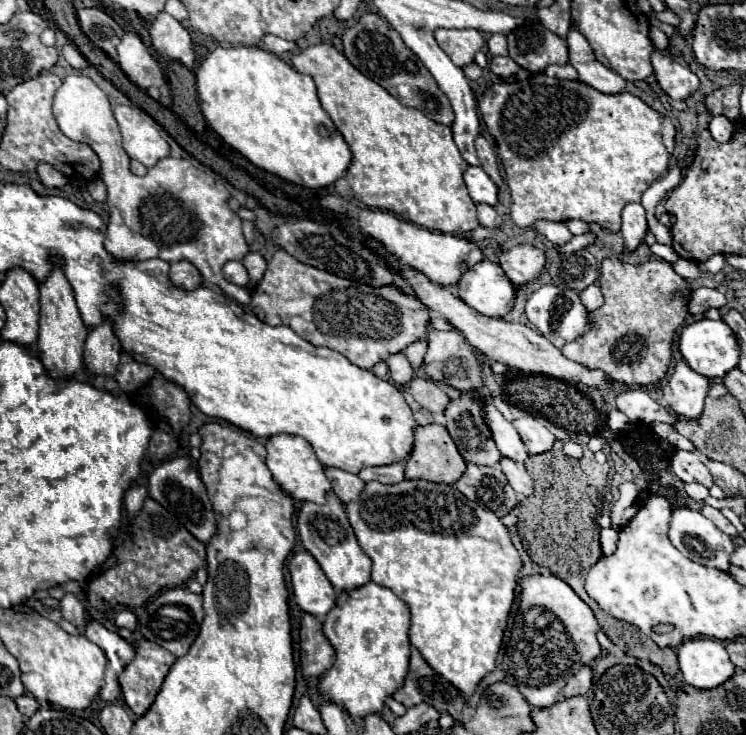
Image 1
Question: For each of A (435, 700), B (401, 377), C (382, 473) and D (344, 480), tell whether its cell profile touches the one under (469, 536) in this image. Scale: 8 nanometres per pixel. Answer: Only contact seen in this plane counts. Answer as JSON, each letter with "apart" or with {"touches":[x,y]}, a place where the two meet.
{"A":{"touches":[438,672]},"B":"apart","C":{"touches":[385,483]},"D":{"touches":[358,496]}}

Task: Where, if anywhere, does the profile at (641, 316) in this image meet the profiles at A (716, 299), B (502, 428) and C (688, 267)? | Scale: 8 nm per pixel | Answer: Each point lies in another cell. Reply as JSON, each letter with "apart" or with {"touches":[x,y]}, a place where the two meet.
{"A":{"touches":[689,301]},"B":"apart","C":{"touches":[678,273]}}

